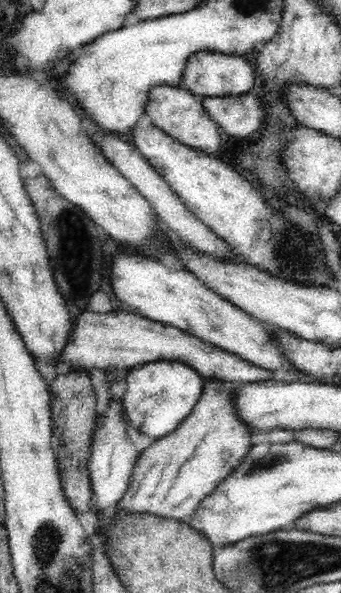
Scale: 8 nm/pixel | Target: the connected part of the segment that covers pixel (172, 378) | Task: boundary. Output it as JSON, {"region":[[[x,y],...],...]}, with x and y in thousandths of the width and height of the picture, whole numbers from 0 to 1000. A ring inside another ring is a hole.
{"region":[[[455,607],[381,622],[370,636],[370,661],[355,673],[361,696],[387,720],[416,734],[469,740],[493,734],[525,713],[557,700],[569,683],[595,661],[601,637],[522,607]]]}

